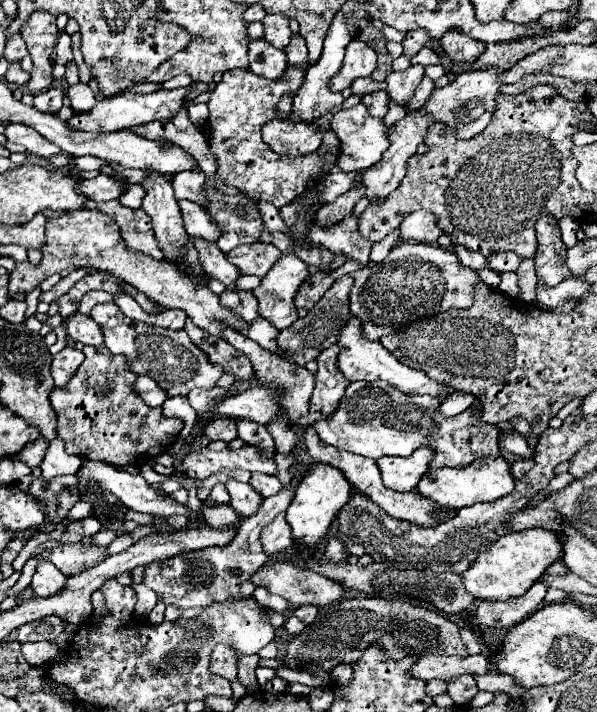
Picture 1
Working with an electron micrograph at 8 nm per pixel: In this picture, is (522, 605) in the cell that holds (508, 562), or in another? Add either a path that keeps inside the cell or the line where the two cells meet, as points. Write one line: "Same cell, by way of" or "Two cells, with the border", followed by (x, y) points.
Two cells, with the border (480, 601), (507, 601), (509, 598), (517, 598), (517, 596), (526, 594), (535, 582), (540, 581)

